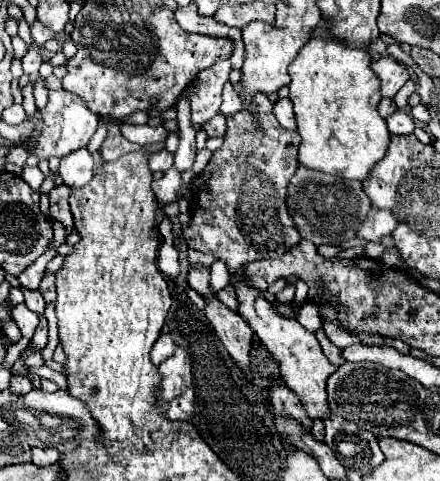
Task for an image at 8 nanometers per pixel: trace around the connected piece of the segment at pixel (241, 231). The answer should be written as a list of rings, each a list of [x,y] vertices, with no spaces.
[[[258,92],[253,97],[251,108],[254,110],[253,114],[237,112],[233,116],[227,116],[227,132],[221,150],[213,154],[205,170],[191,182],[193,220],[191,226],[183,228],[189,248],[213,254],[215,258],[227,264],[229,272],[237,272],[247,262],[279,258],[285,250],[289,250],[295,244],[293,222],[285,206],[285,186],[293,176],[293,170],[297,170],[297,150],[301,144],[301,136],[279,126],[273,113],[273,104],[265,94]]]

